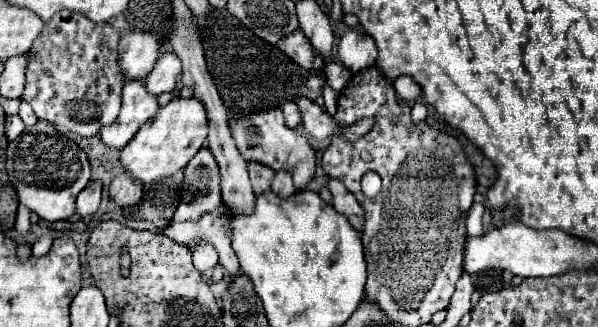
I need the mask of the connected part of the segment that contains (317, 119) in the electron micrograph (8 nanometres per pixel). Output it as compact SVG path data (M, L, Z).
M301 96L301 98L295 100L295 104L299 106L299 112L301 112L303 130L311 138L325 140L325 138L329 138L337 130L335 120L321 106L317 106L315 102L311 102L309 98Z

